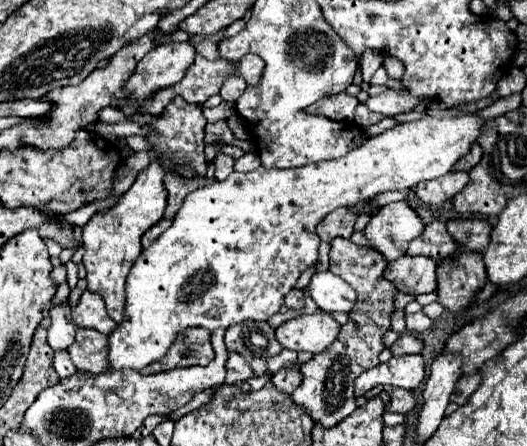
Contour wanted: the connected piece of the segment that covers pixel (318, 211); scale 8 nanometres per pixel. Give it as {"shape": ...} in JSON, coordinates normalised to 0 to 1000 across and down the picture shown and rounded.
{"shape":[[[903,256],[861,265],[801,260],[797,269],[751,278],[691,314],[679,332],[638,359],[543,381],[490,377],[467,390],[440,386],[421,408],[361,430],[330,484],[326,507],[269,561],[239,619],[235,717],[205,753],[205,825],[269,830],[307,807],[334,753],[353,735],[380,731],[406,744],[467,717],[505,722],[531,700],[539,664],[562,641],[569,614],[603,583],[603,493],[645,462],[687,457],[725,430],[774,426],[801,404],[843,395],[892,336],[896,318],[911,305],[915,278],[918,274]]]}

